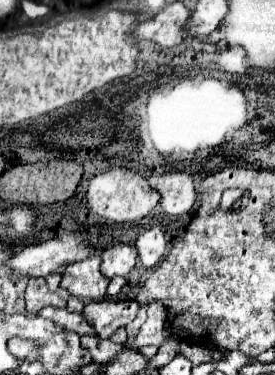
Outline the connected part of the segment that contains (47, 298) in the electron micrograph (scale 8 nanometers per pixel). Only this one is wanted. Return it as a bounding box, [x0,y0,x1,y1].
[26,278,66,314]

